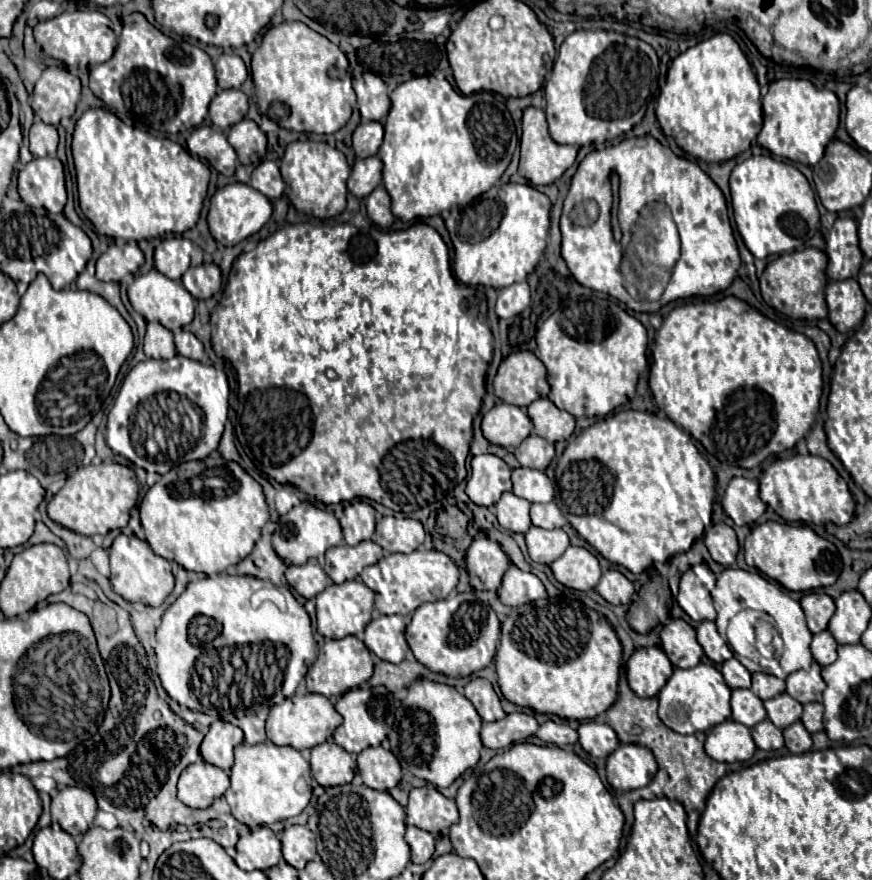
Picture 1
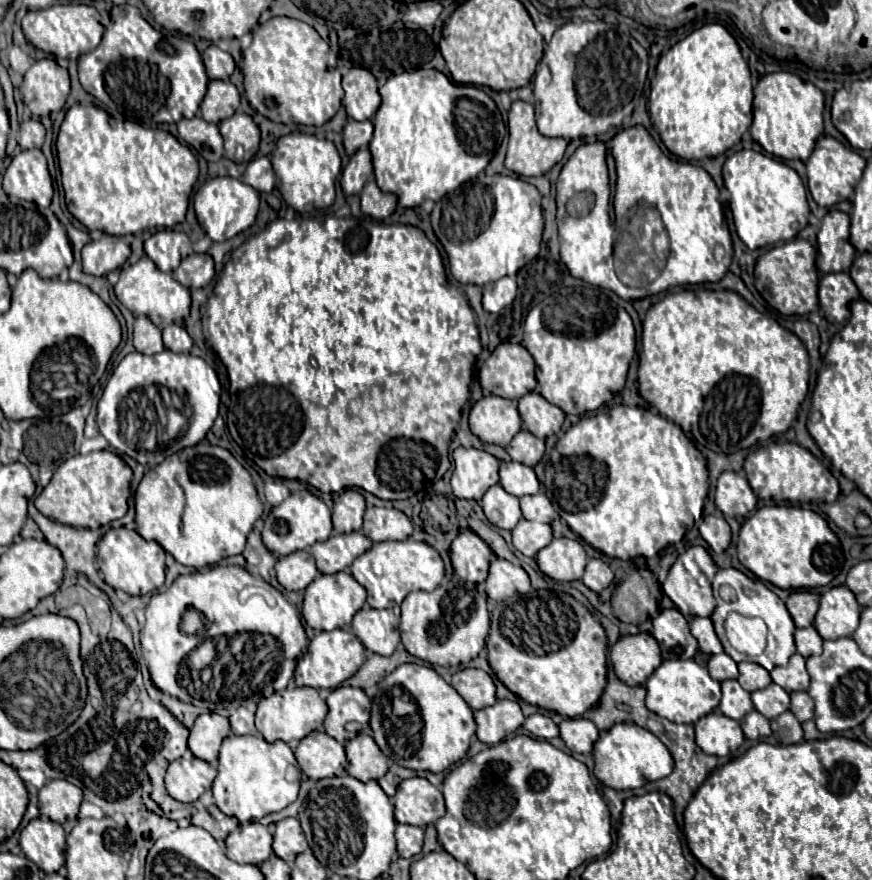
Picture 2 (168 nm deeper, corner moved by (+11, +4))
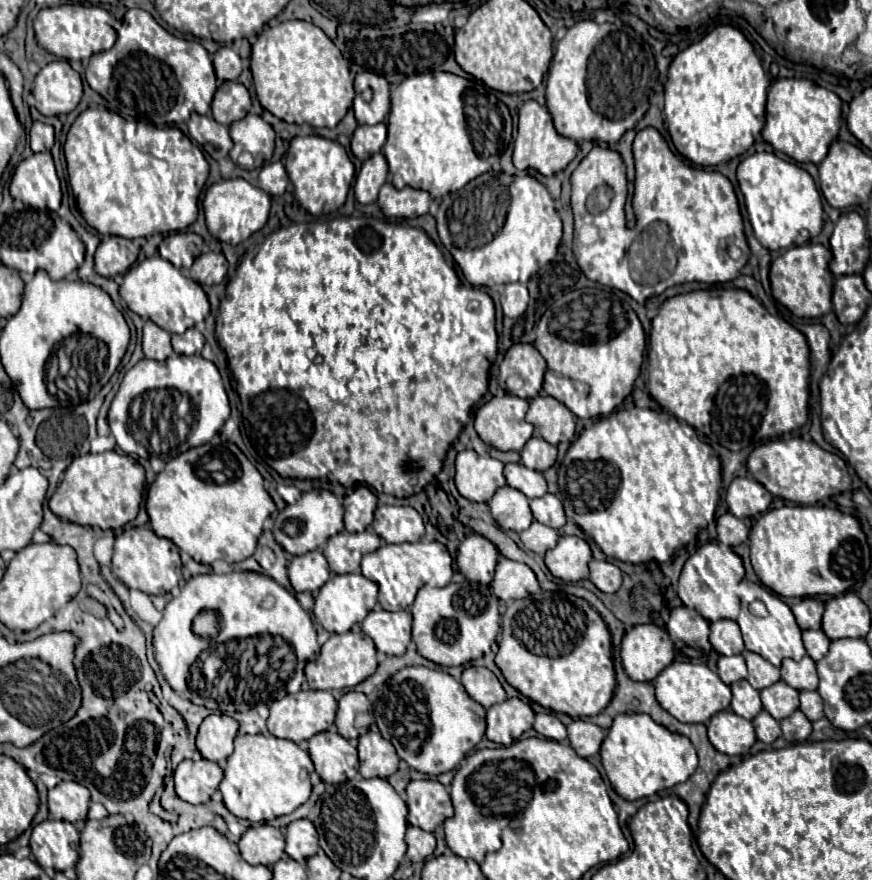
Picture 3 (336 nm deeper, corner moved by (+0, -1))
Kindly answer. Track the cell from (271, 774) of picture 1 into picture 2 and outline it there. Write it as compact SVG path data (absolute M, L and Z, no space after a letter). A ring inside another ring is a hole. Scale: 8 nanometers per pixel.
M230 734L220 748L218 776L212 784L216 806L240 822L260 820L266 814L280 812L298 796L300 778L286 778L286 772L296 766L296 758L286 742L268 744L262 736L234 736Z

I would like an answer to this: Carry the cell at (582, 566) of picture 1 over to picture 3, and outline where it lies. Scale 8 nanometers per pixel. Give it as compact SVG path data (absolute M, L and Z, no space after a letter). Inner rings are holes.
M563 535L557 545L545 553L545 565L553 577L567 583L577 583L589 577L587 563L591 561L591 549L585 539Z

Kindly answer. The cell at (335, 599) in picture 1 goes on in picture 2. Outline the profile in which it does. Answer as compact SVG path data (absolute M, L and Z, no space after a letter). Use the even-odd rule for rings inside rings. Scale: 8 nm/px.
M336 572L330 576L318 576L306 590L304 590L304 606L302 616L306 624L314 630L336 630L336 628L348 628L354 614L364 606L366 602L366 590L354 580L348 572Z

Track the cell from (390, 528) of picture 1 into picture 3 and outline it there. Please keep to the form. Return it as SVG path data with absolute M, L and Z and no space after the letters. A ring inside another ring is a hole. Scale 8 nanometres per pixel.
M379 505L371 527L387 543L415 543L425 533L421 515L413 507L403 505Z

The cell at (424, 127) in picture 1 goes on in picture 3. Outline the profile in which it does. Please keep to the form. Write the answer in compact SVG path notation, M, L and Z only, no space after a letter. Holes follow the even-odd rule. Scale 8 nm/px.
M421 73L403 79L391 91L387 131L383 155L389 163L393 185L397 189L403 189L405 185L419 187L429 191L433 199L439 199L451 191L459 191L471 179L487 173L493 163L499 161L501 153L511 141L511 115L507 105L497 99L495 91L477 79L465 79L453 73Z

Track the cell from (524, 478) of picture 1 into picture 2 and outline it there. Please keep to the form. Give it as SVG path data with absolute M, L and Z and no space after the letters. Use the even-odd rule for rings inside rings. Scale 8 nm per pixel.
M512 460L500 464L500 486L518 498L536 494L540 490L540 482L536 480L534 470Z

